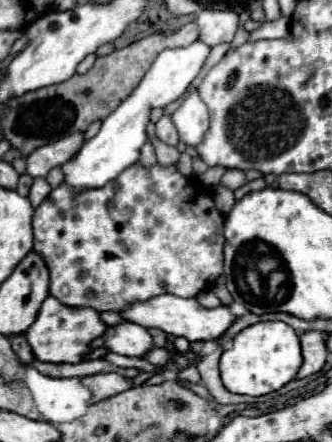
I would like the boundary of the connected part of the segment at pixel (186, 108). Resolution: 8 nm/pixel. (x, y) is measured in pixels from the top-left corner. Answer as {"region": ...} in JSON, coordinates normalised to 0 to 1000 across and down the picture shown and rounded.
{"region":[[[590,206],[566,210],[554,233],[518,256],[518,274],[536,292],[542,319],[566,333],[602,333],[627,292],[627,247]]]}

